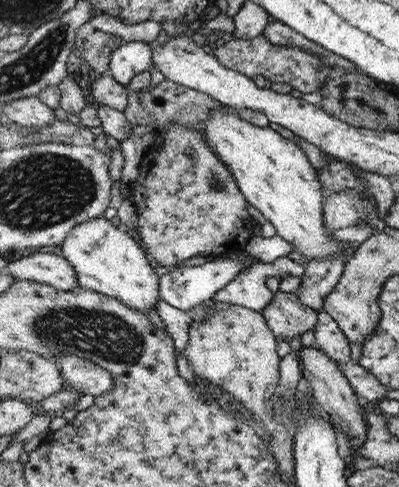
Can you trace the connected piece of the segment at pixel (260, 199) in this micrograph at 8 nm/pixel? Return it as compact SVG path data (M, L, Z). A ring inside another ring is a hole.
M214 110L212 116L198 128L206 134L210 148L226 162L248 202L255 206L274 226L277 236L292 244L297 252L306 256L308 262L314 259L325 259L334 255L341 255L346 251L354 252L354 243L336 241L330 237L330 231L324 227L322 212L324 191L317 171L312 167L304 152L292 139L282 137L277 131L268 127L256 127L237 114L228 114Z

